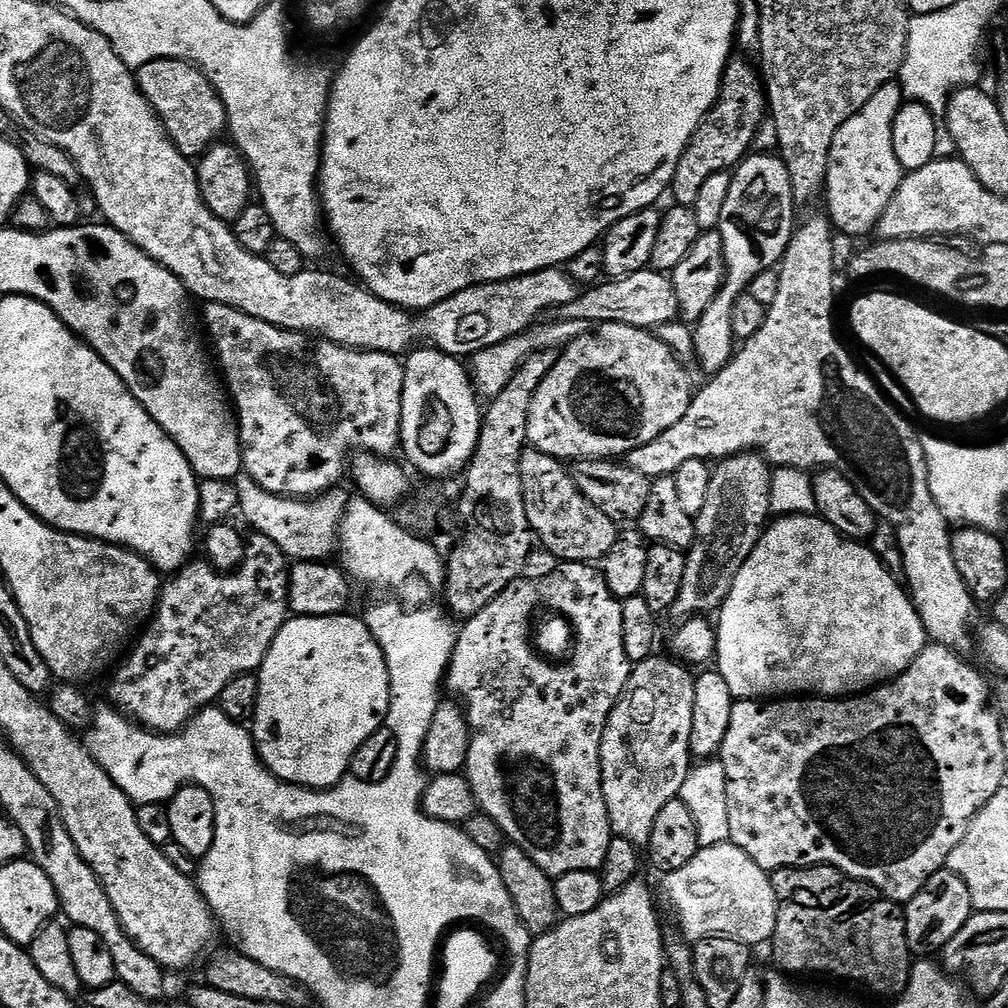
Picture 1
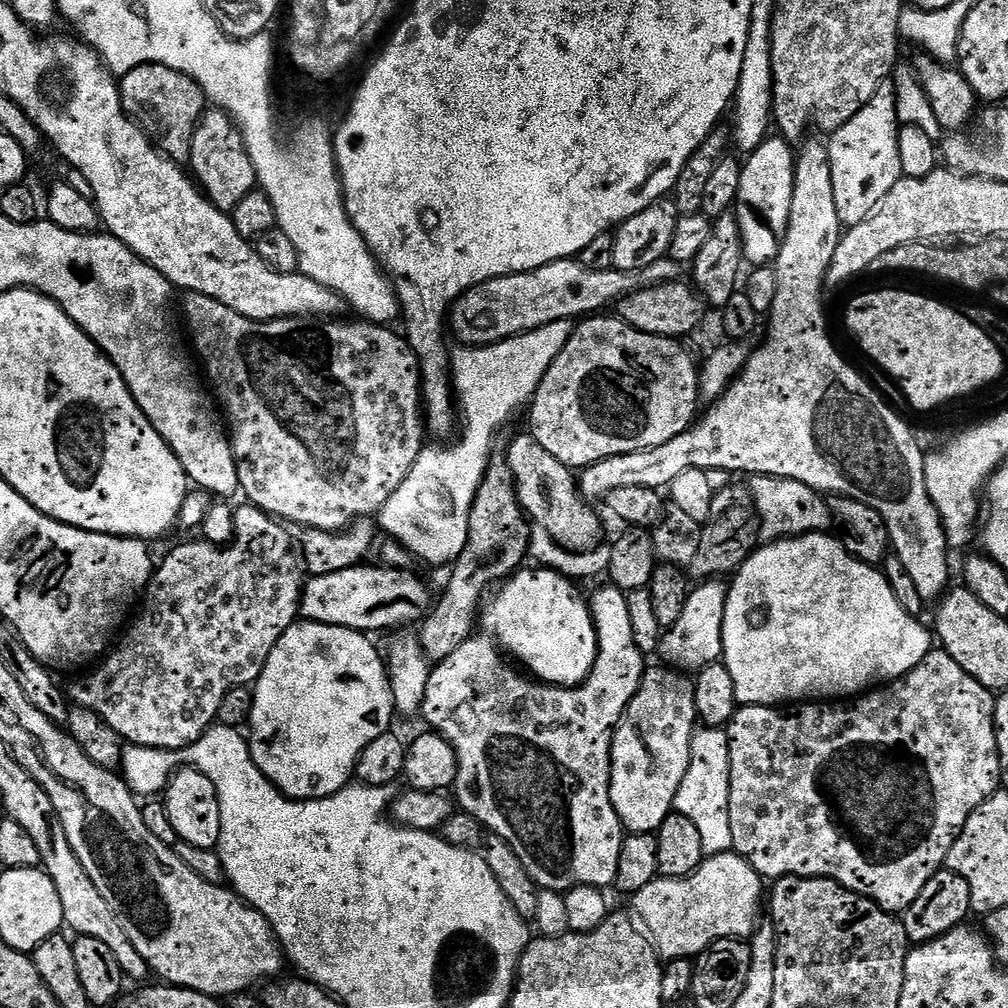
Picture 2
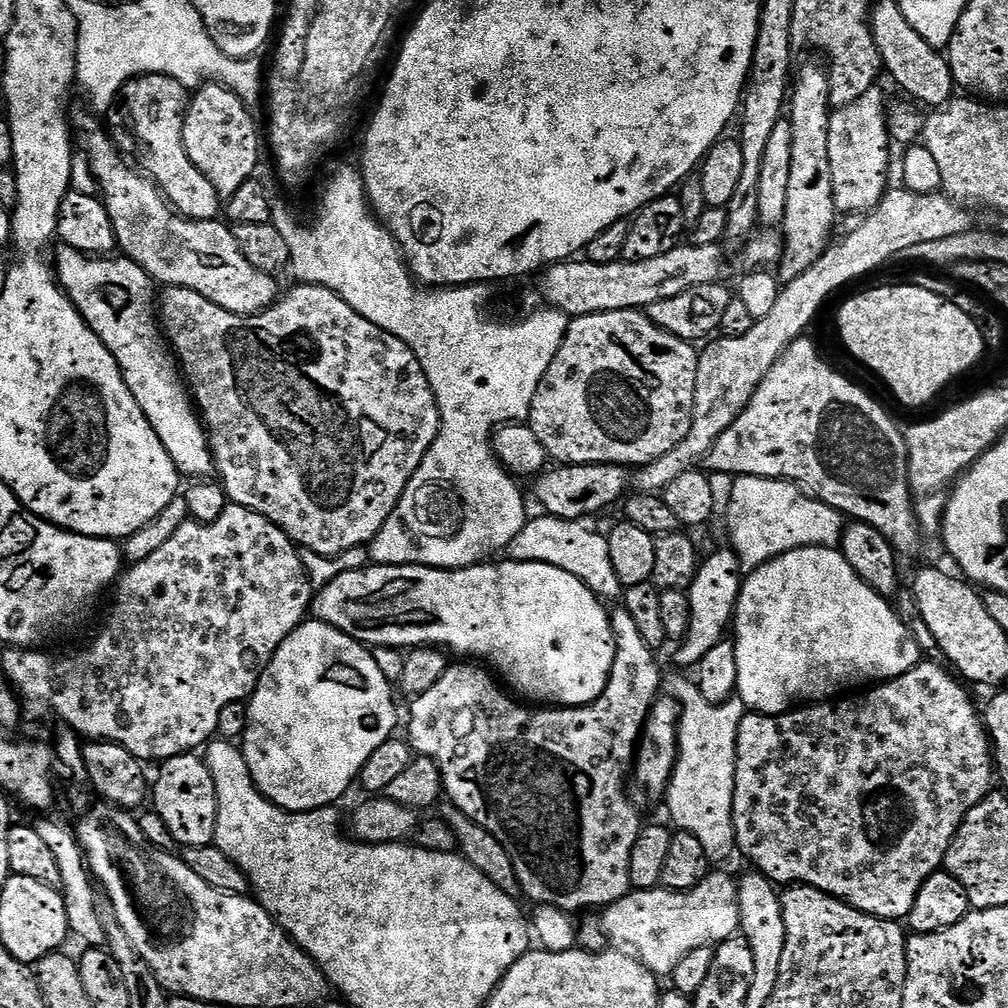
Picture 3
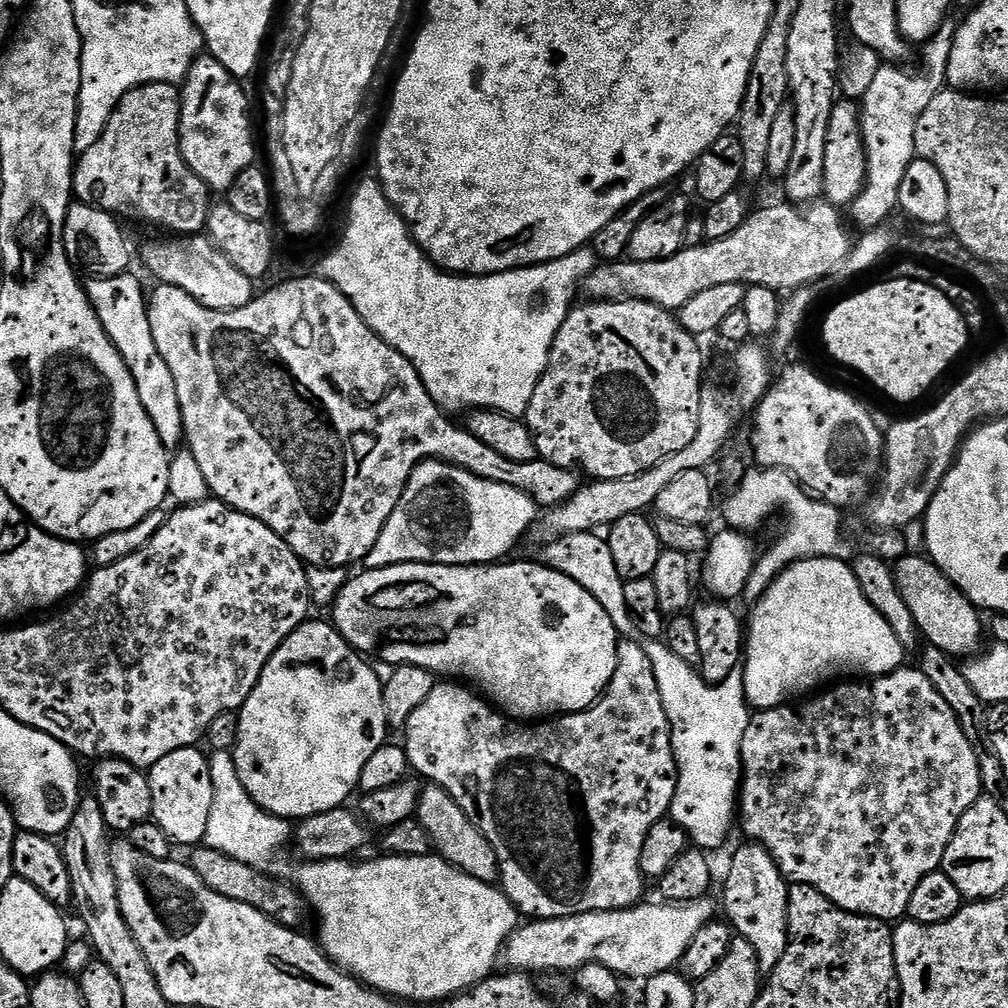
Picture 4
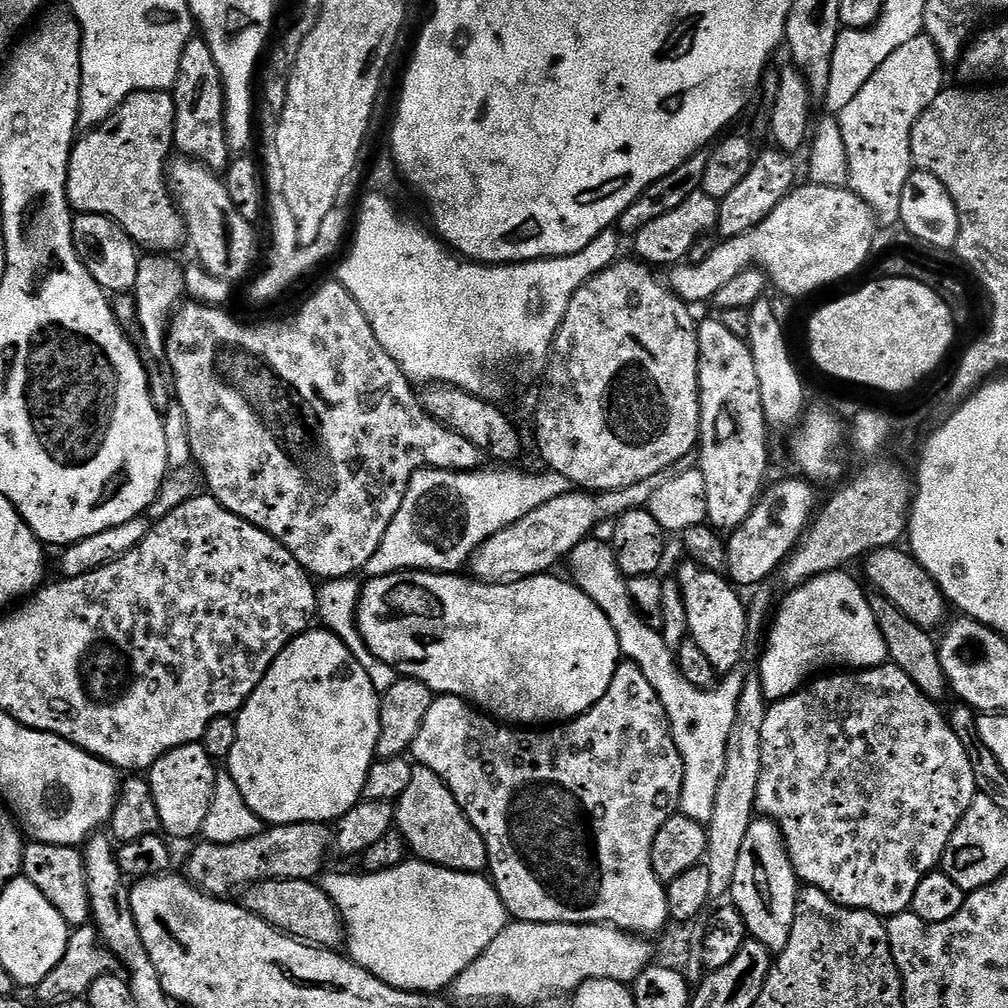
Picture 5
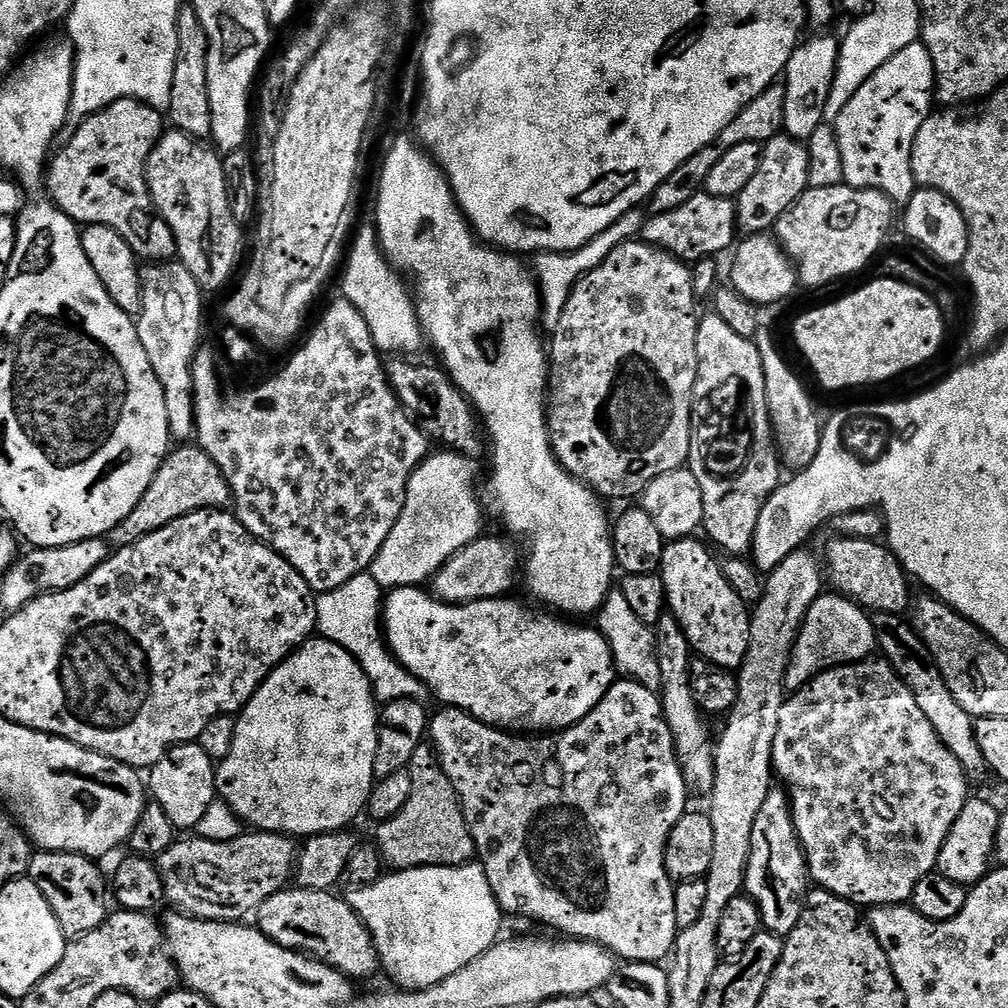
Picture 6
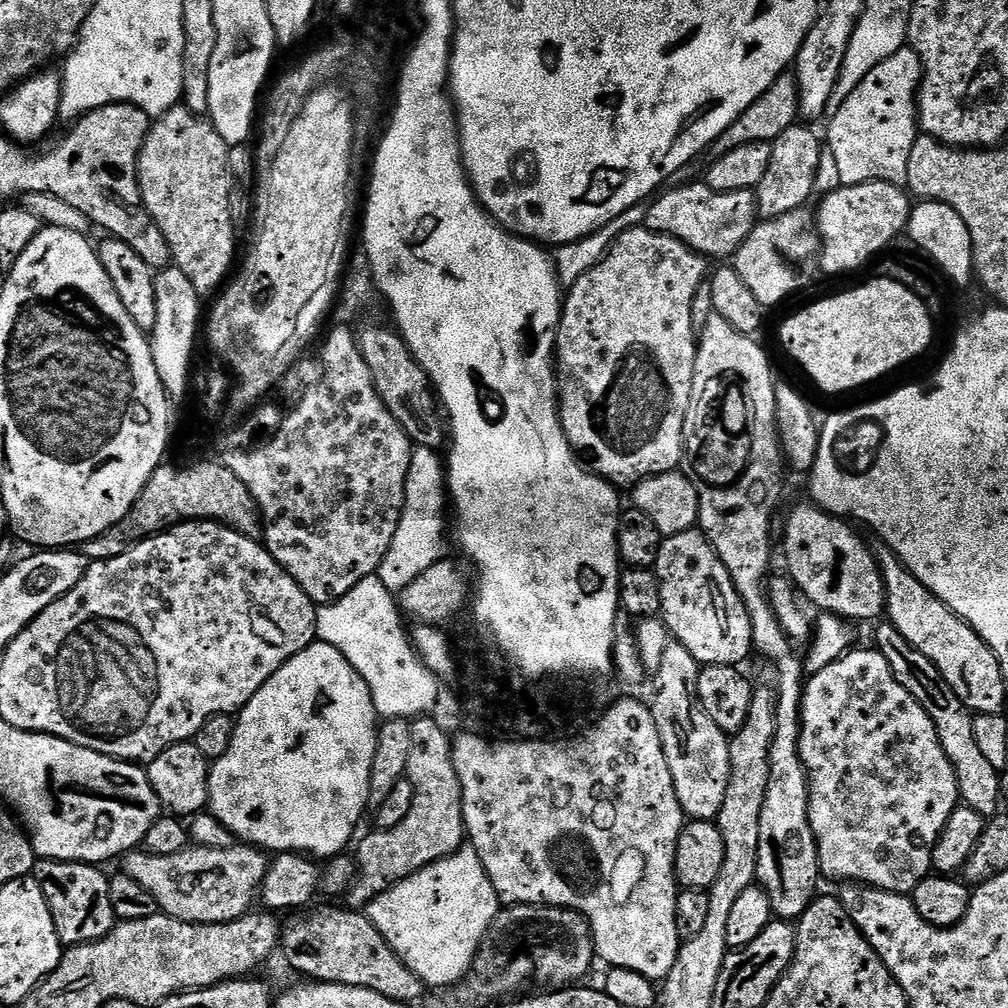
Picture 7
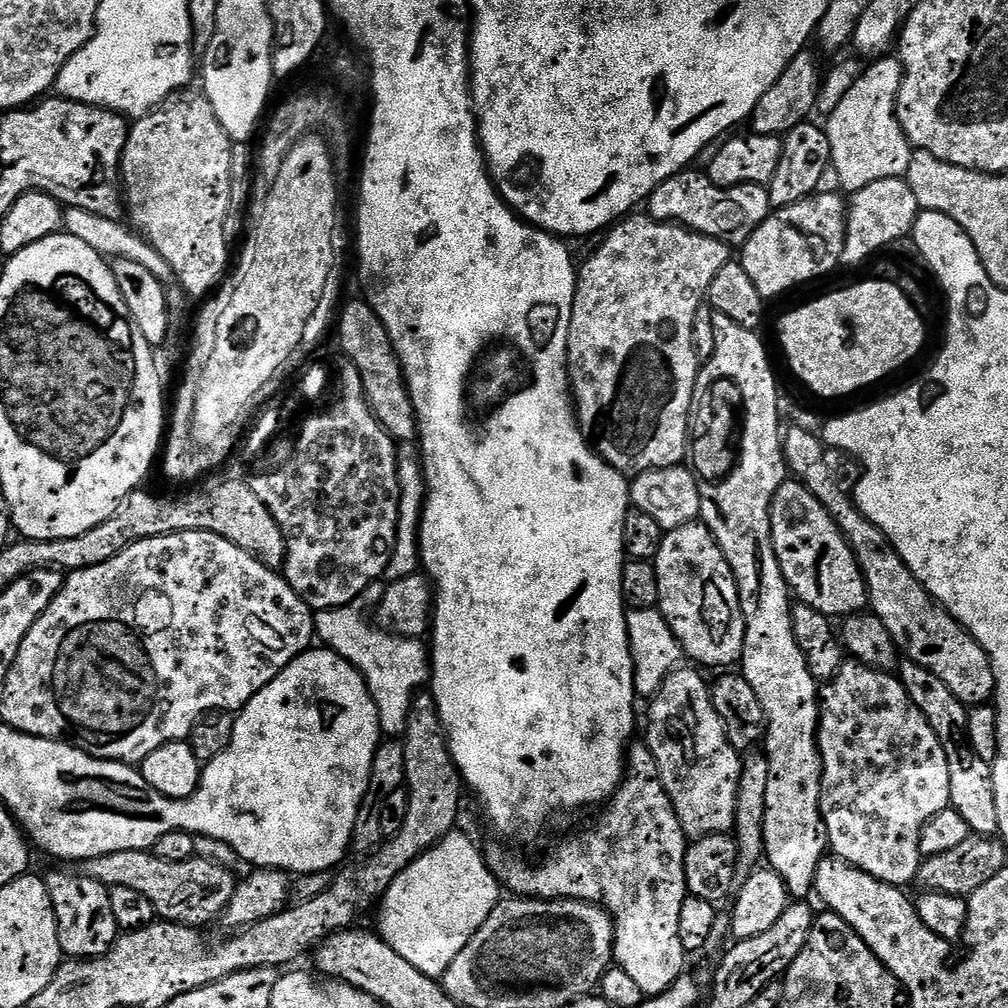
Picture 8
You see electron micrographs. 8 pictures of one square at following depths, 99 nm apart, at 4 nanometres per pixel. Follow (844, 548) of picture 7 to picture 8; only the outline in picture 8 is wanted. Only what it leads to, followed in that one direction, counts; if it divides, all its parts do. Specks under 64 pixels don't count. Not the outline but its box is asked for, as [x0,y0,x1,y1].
[770,478,868,618]

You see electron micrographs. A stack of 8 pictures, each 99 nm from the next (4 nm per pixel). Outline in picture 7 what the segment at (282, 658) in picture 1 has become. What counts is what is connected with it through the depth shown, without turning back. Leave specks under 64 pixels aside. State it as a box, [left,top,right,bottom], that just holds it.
[207,642,378,858]

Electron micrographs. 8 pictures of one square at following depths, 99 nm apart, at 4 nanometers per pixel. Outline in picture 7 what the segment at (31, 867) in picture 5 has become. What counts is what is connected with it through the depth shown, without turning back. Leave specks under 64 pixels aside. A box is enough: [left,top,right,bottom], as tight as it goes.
[31,858,118,945]

